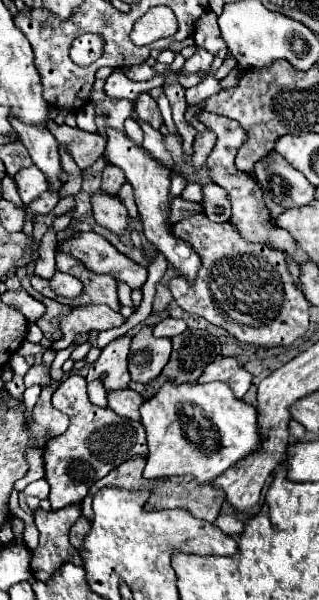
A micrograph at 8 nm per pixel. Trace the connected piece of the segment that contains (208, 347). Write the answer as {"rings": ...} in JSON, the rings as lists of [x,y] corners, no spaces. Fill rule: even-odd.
{"rings":[[[187,329],[173,337],[173,353],[161,375],[147,385],[131,381],[131,389],[139,391],[147,399],[153,397],[153,393],[159,391],[165,381],[171,381],[173,385],[195,383],[205,367],[219,355],[219,349],[213,347],[211,337],[213,335],[209,331],[195,329]]]}

